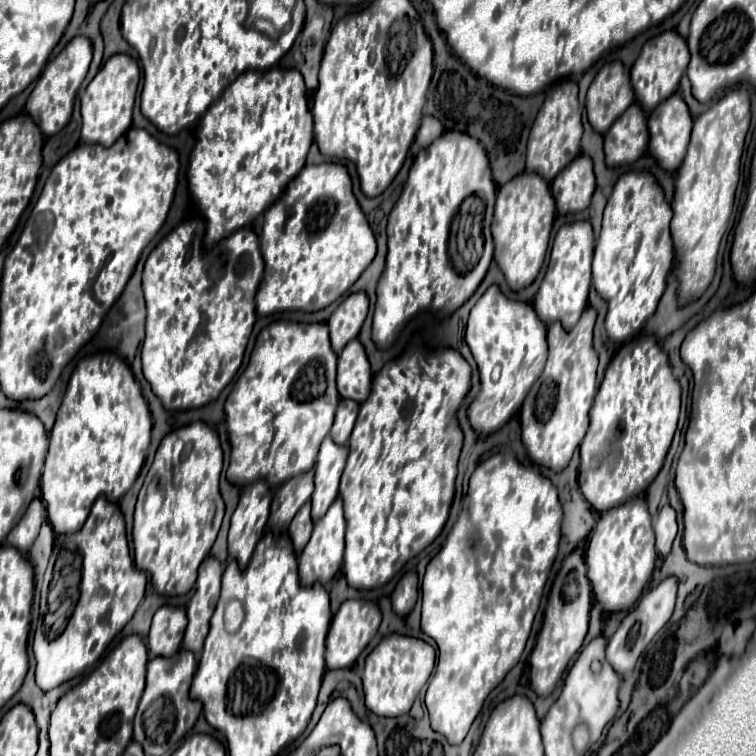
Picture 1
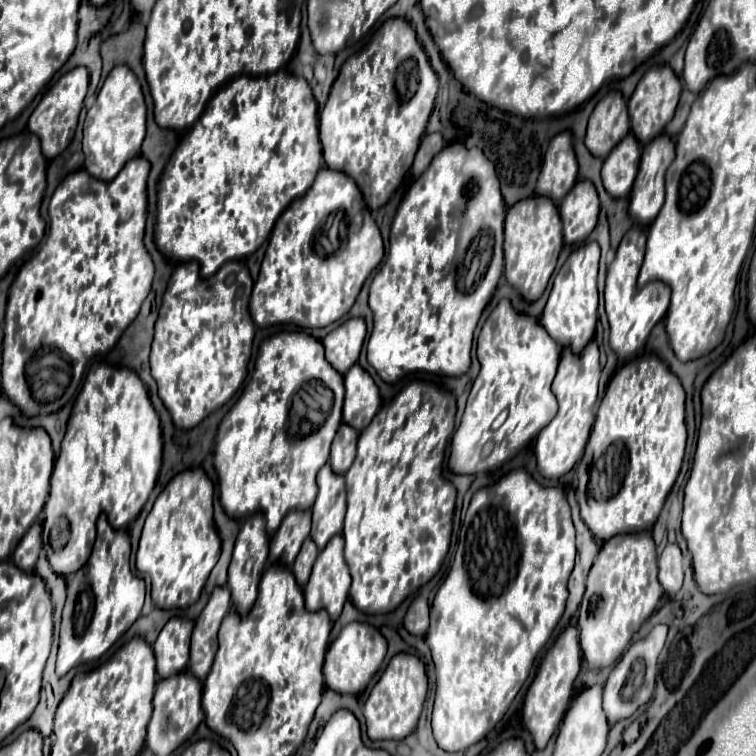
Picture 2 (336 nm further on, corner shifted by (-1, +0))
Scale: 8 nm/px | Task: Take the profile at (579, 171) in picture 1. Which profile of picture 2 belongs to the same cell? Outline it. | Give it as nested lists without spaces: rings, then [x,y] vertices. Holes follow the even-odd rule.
[[[588,180],[576,182],[576,186],[566,194],[564,202],[560,204],[564,242],[566,244],[584,242],[596,226],[598,212],[600,212],[600,202],[594,184]]]

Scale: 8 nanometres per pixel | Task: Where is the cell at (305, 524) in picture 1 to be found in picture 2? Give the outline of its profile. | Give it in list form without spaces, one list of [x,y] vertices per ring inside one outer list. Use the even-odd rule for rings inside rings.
[[[306,538],[306,542],[304,542],[304,546],[302,546],[302,550],[300,550],[300,554],[298,554],[298,558],[296,558],[294,566],[292,566],[292,572],[294,572],[294,576],[296,576],[296,580],[298,580],[298,584],[302,588],[306,586],[306,582],[310,578],[310,572],[312,572],[312,566],[316,562],[316,556],[318,556],[316,544],[310,538]]]

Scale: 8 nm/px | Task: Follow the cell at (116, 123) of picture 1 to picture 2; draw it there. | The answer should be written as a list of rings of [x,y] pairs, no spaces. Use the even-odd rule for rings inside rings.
[[[116,66],[108,74],[96,98],[96,104],[86,114],[82,150],[86,156],[84,166],[88,174],[104,182],[116,178],[116,174],[124,168],[124,164],[140,154],[144,136],[146,136],[146,102],[140,82],[128,66]]]

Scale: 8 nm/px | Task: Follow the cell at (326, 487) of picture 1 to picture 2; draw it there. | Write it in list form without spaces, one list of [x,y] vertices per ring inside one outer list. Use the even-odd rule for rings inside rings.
[[[330,464],[318,472],[318,498],[312,506],[312,540],[320,550],[332,536],[344,528],[346,514],[346,482],[344,476],[334,474]]]

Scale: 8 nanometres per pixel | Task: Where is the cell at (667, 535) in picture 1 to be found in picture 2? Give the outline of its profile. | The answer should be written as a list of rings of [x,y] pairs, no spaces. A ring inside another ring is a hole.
[[[668,544],[662,552],[662,556],[658,558],[658,580],[664,588],[664,592],[672,598],[684,582],[684,568],[682,568],[682,552],[678,548],[678,544]]]

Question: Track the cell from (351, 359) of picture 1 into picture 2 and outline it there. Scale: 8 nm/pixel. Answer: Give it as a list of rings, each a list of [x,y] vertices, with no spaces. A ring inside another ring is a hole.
[[[354,364],[344,374],[346,400],[344,400],[344,424],[362,432],[380,408],[380,394],[366,370]]]

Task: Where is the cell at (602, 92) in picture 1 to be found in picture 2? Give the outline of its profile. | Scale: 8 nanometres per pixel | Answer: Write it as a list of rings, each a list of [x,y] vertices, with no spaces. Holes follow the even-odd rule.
[[[618,90],[608,92],[596,104],[588,120],[586,148],[590,150],[590,154],[604,160],[610,154],[612,146],[616,146],[616,142],[620,142],[620,138],[624,138],[624,134],[630,132],[626,122],[628,122],[626,100]]]

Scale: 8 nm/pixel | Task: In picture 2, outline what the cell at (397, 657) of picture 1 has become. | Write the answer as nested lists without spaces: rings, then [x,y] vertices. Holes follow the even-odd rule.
[[[396,654],[384,670],[378,684],[372,688],[364,706],[366,728],[370,740],[404,740],[418,724],[422,706],[428,694],[428,678],[424,664],[412,654]]]

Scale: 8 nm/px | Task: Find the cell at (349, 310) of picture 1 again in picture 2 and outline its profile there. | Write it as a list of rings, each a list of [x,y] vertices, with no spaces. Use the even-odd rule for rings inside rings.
[[[350,318],[342,326],[332,330],[322,340],[328,364],[336,372],[346,374],[358,362],[364,338],[366,338],[366,322],[362,318]]]

